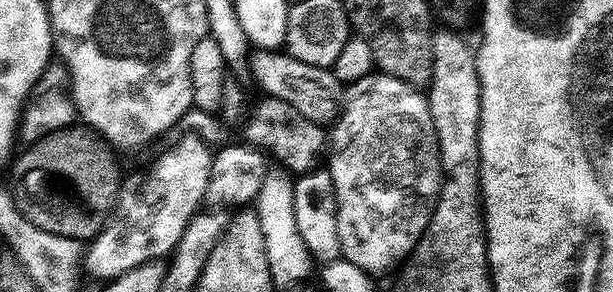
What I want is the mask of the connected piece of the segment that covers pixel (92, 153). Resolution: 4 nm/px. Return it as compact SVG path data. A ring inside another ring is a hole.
M71 126L60 127L56 131L47 133L40 140L36 140L34 144L30 145L27 153L20 160L17 160L17 164L20 168L24 168L25 166L45 166L47 169L54 171L56 168L57 171L64 172L68 176L68 181L72 185L77 182L87 184L87 189L85 189L88 192L87 200L91 200L91 208L95 208L95 213L91 215L91 220L81 222L81 227L77 229L77 234L74 237L74 239L80 242L87 242L99 235L105 223L105 217L114 209L115 202L119 199L121 175L119 176L119 164L115 161L114 154L116 155L116 153L113 151L112 145L108 144L94 128L88 126L78 126L79 128L67 127Z

